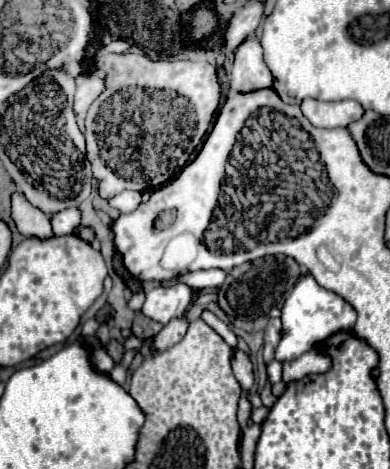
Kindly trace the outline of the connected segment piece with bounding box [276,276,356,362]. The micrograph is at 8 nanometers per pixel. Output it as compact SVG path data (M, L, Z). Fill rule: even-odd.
M306 276L294 286L292 294L286 298L280 318L284 334L276 348L276 360L286 362L312 350L318 342L322 342L324 338L328 338L338 330L352 330L356 322L356 310L342 296L322 288L312 276Z

